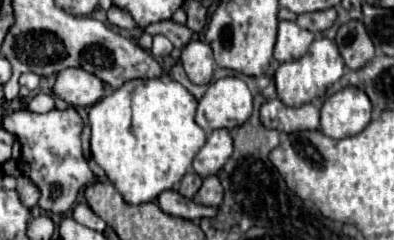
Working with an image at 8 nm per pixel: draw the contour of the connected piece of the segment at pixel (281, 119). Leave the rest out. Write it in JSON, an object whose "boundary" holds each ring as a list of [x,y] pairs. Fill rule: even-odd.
{"boundary":[[[274,98],[262,104],[260,120],[266,128],[274,128],[280,132],[314,130],[320,124],[320,110],[314,104],[302,104],[290,108],[282,100]]]}

